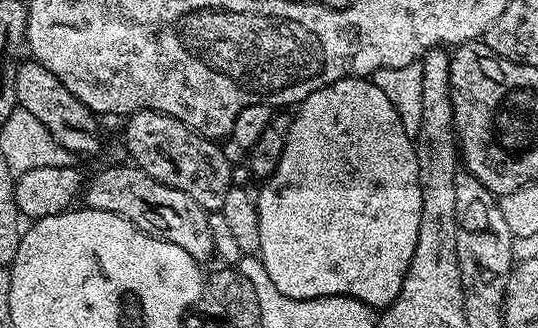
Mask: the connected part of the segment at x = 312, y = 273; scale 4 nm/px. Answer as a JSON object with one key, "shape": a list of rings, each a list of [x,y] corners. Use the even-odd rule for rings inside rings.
{"shape":[[[341,78],[338,82],[328,84],[312,96],[308,96],[297,107],[290,123],[290,135],[286,138],[284,156],[280,156],[280,164],[271,178],[261,183],[262,191],[256,194],[256,203],[259,214],[260,246],[258,254],[264,268],[268,268],[268,276],[272,284],[284,296],[292,300],[312,300],[313,298],[355,298],[371,308],[385,308],[396,300],[400,288],[404,284],[404,276],[410,267],[412,252],[416,248],[416,236],[420,228],[420,212],[422,211],[422,197],[420,196],[420,168],[414,151],[414,140],[404,132],[404,124],[392,108],[392,100],[376,88],[373,80],[366,78]]]}

